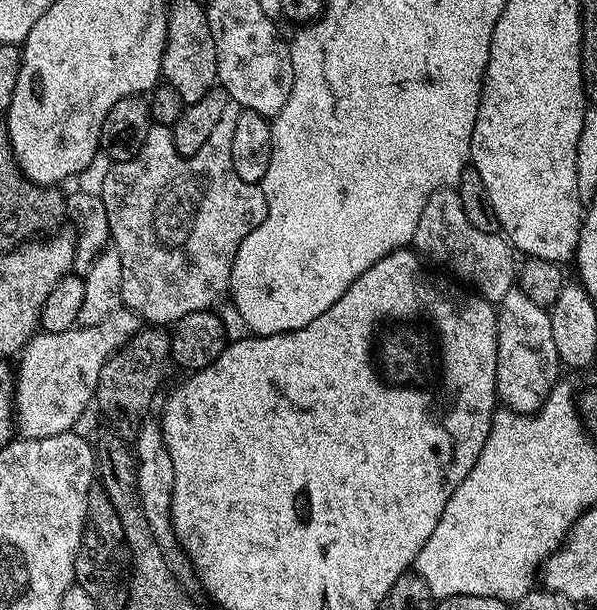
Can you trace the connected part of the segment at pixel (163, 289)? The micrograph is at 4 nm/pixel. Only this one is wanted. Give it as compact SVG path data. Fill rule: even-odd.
M229 102L225 106L225 114L221 114L221 122L213 129L211 140L205 142L205 146L196 156L181 156L175 148L174 131L166 124L152 123L149 134L145 134L145 142L141 150L131 160L120 160L112 163L109 174L105 174L105 186L103 187L103 200L105 211L109 218L109 230L111 231L110 243L121 254L121 298L123 307L139 315L140 321L151 326L171 326L175 321L185 318L185 314L194 312L206 312L212 306L218 305L224 299L225 293L231 287L231 267L235 261L237 250L241 242L267 217L267 203L262 187L258 184L241 182L233 170L233 154L231 143L233 142L233 126L237 126L237 118L241 109L238 104Z

